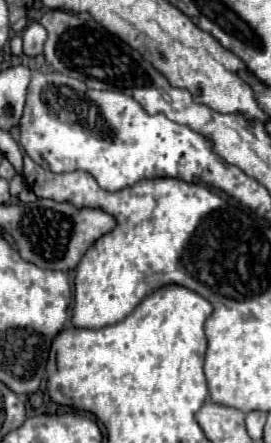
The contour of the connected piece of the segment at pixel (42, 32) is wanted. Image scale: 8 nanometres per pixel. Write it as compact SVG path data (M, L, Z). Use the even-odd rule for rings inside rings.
M31 22L23 30L23 52L27 56L39 56L43 52L45 40L47 40L47 30L39 22Z

